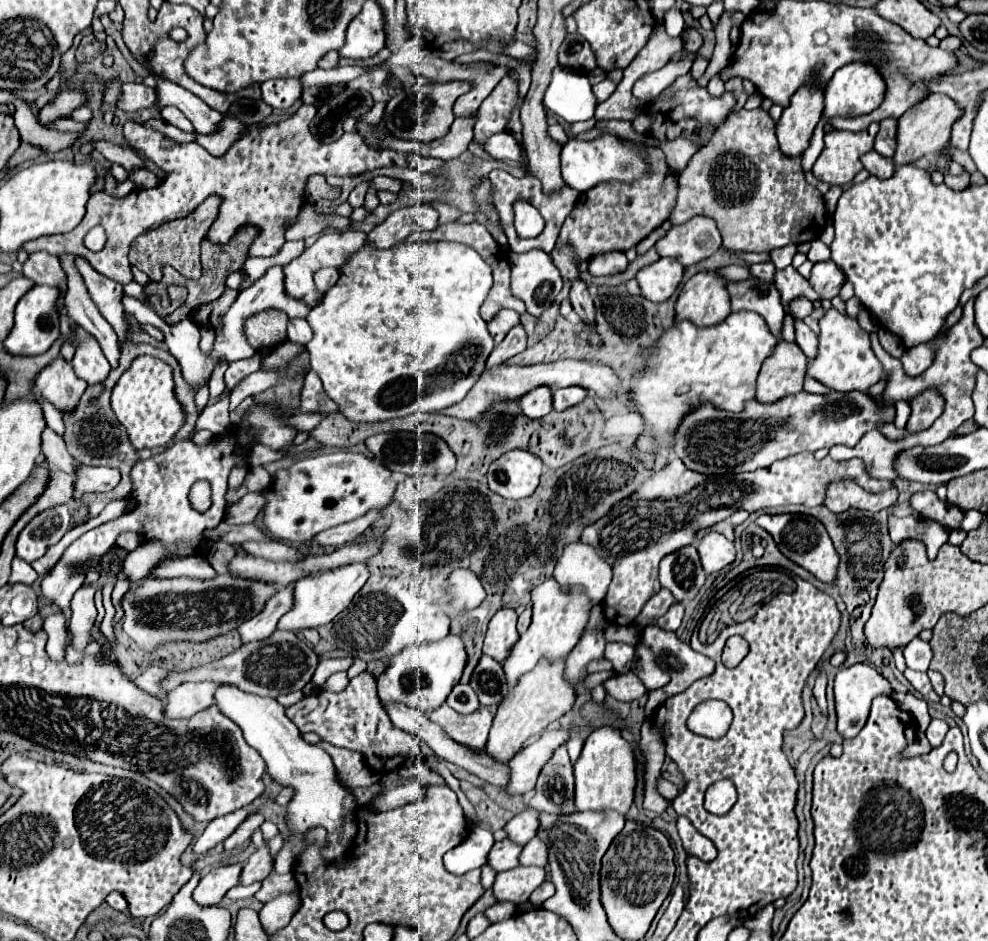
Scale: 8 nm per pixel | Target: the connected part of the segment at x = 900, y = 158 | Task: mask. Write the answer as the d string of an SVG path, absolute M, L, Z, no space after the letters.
M930 94L930 98L926 98L924 102L908 110L904 116L900 116L896 130L896 154L892 156L896 166L912 164L924 156L936 156L942 150L942 146L948 142L950 126L960 114L962 110L958 108L958 104L954 104L952 98L944 94Z

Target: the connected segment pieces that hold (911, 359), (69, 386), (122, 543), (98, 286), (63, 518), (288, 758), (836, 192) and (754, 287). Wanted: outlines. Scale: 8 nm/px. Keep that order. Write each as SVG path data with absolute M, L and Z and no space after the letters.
M920 344L920 346L908 348L902 354L900 362L908 376L918 376L932 364L932 358L934 358L934 350L930 348L930 344Z
M62 356L56 358L56 362L50 362L38 376L36 376L36 388L48 398L58 410L68 412L74 410L74 406L80 400L80 394L86 390L86 382L76 378L72 364L64 360Z
M126 532L117 538L116 545L127 552L132 552L132 550L135 550L143 540L144 538L142 538L142 536L138 536L132 532Z
M74 256L76 268L80 270L80 276L84 278L88 292L92 300L96 302L100 314L112 324L112 328L118 332L118 342L126 338L128 324L124 322L124 308L122 308L122 284L112 282L110 278L100 276L86 258Z
M66 504L52 506L40 514L36 514L26 528L20 532L16 542L16 556L26 562L34 562L44 556L48 546L56 544L70 526L70 510Z
M220 684L214 694L218 710L228 716L232 722L236 722L244 730L246 742L260 752L268 766L268 774L282 786L292 786L294 788L294 798L286 806L288 810L288 826L294 832L290 842L284 844L280 854L276 856L274 870L278 874L288 874L292 872L298 854L304 848L302 834L308 828L314 826L324 826L328 830L328 848L324 850L324 858L334 860L340 858L352 844L352 838L356 836L356 802L354 796L348 794L348 790L336 780L336 770L332 764L332 758L318 746L308 744L300 738L300 732L292 720L288 720L284 708L272 700L272 698L262 698L256 694L248 694L232 684Z
M839 186L830 187L829 191L824 195L824 204L826 212L832 215L836 209L837 202L842 195L843 190Z
M746 278L740 282L726 282L732 310L752 310L758 312L770 326L774 334L782 330L784 306L780 306L780 292L774 282L766 282L760 278Z

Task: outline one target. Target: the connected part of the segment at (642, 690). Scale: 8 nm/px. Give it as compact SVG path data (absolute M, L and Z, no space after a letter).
M632 670L608 678L602 686L604 686L606 694L610 694L616 700L624 700L624 702L638 700L638 698L642 698L646 694L646 686L642 684L640 678Z

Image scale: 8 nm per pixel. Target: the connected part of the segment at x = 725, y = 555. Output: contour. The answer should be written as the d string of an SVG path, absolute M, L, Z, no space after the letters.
M710 532L702 538L702 542L698 544L698 554L706 574L722 570L736 558L734 544L718 532Z

